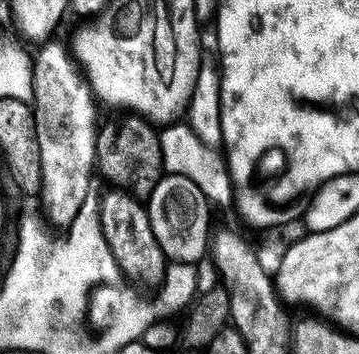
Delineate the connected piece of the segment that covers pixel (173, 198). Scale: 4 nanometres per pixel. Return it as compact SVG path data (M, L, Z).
M162 173L161 179L147 199L151 232L155 232L155 240L159 240L159 248L163 248L169 262L200 263L201 257L211 250L211 225L209 226L209 210L211 203L207 196L199 190L198 185L184 176Z

